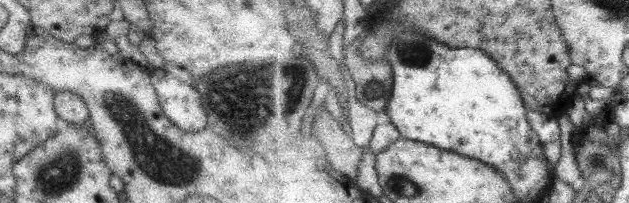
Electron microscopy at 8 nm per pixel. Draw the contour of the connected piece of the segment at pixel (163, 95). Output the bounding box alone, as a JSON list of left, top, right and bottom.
[150,69,207,133]

